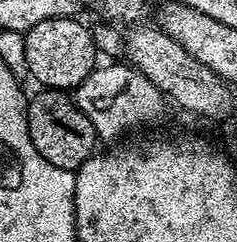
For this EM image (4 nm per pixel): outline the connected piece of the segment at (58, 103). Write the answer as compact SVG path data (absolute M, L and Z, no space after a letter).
M57 88L39 90L27 102L27 125L29 138L33 146L37 146L37 154L45 158L45 162L53 162L53 166L61 166L61 170L75 172L90 156L96 155L97 137L93 130L93 122L85 118L85 114L75 104L74 95Z

